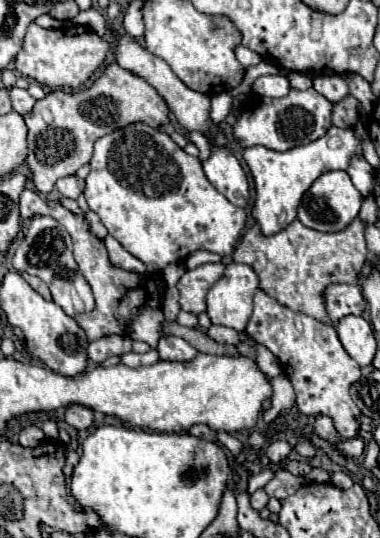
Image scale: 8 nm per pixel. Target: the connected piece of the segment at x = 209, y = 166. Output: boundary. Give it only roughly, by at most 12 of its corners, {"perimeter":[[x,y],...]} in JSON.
{"perimeter":[[212,146],[206,178],[234,206],[248,206],[248,178],[230,150]]}

